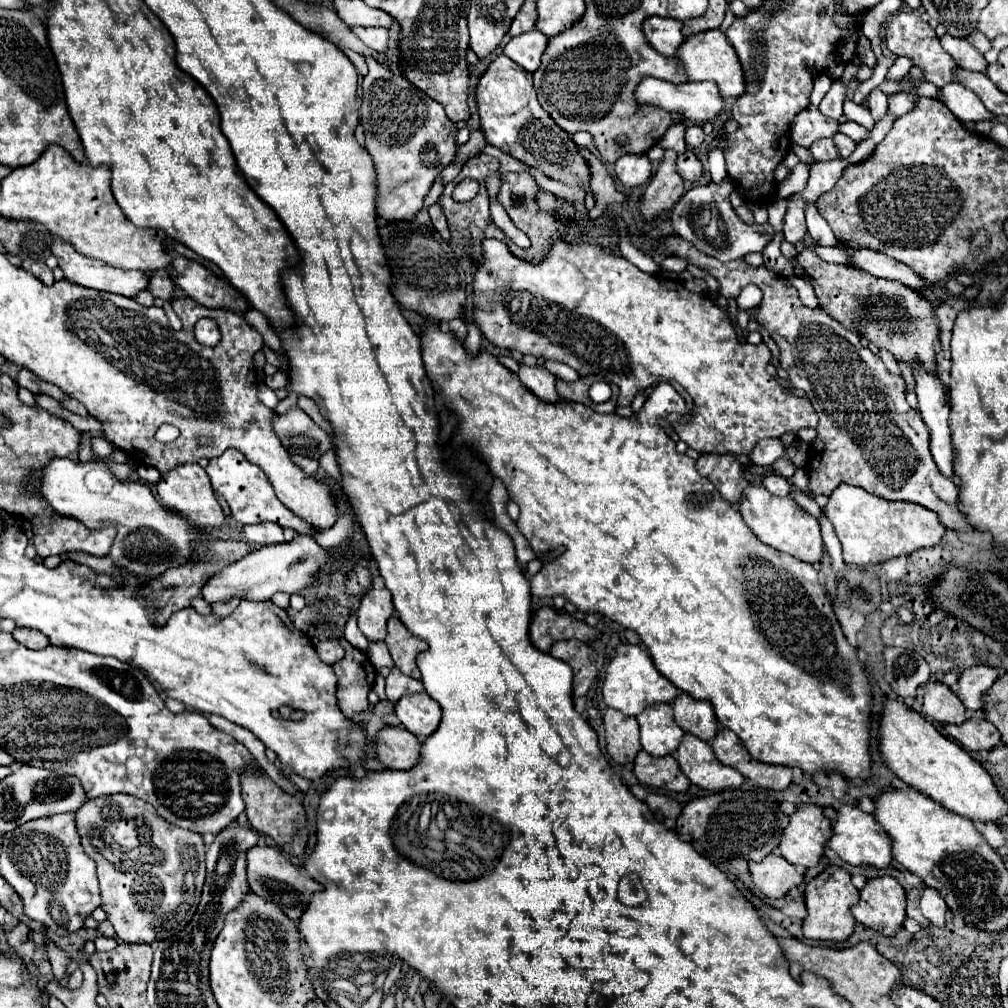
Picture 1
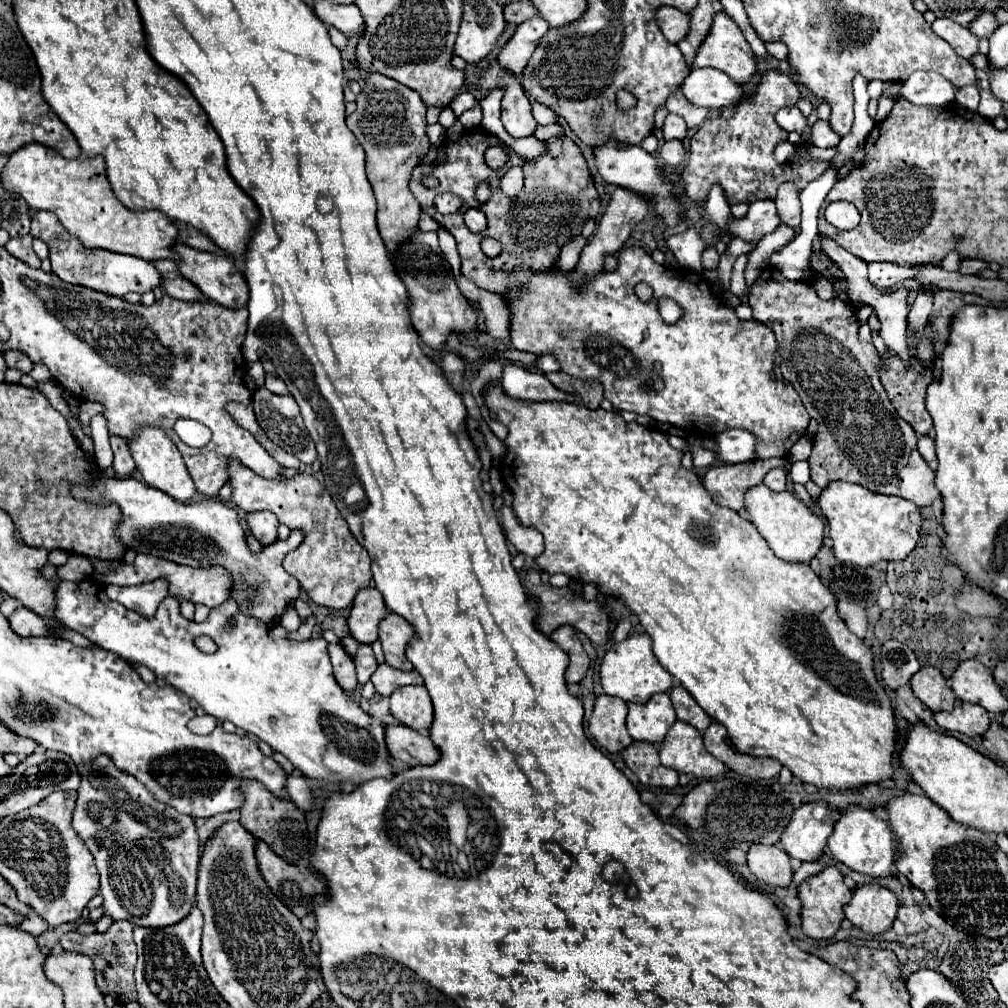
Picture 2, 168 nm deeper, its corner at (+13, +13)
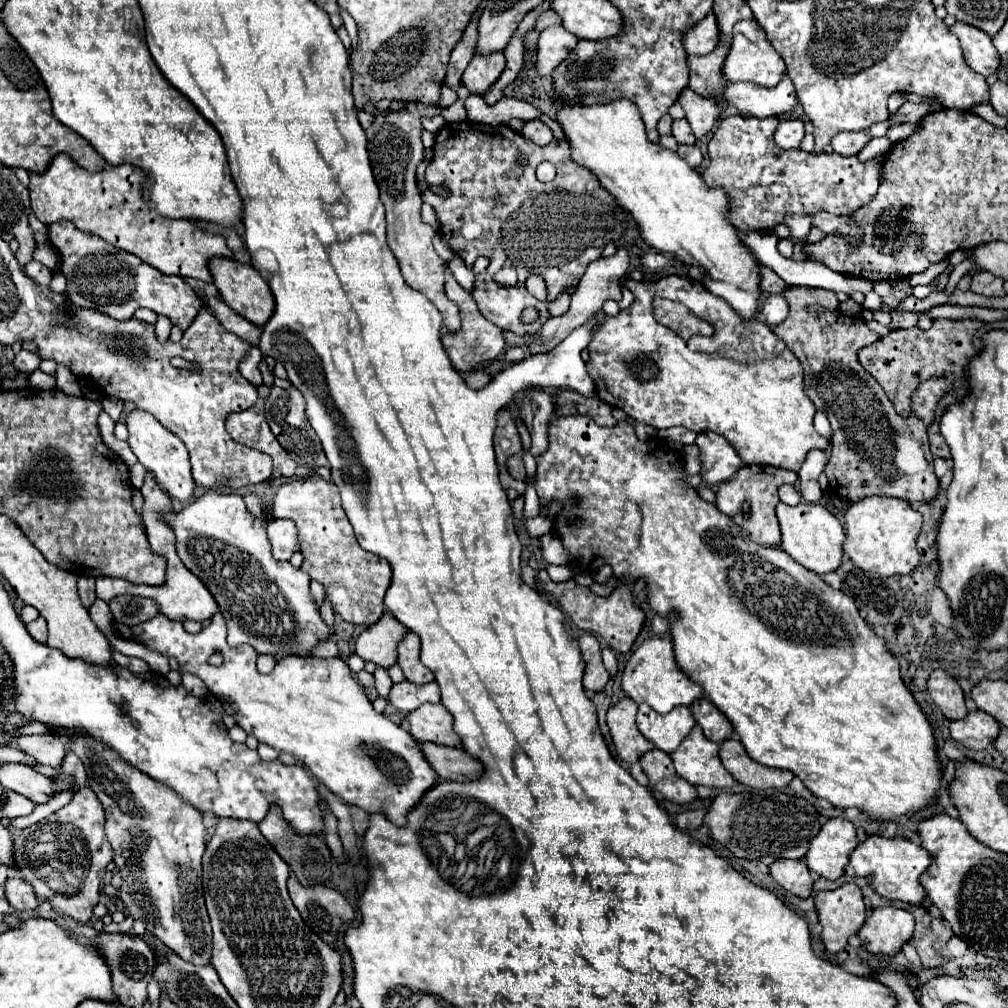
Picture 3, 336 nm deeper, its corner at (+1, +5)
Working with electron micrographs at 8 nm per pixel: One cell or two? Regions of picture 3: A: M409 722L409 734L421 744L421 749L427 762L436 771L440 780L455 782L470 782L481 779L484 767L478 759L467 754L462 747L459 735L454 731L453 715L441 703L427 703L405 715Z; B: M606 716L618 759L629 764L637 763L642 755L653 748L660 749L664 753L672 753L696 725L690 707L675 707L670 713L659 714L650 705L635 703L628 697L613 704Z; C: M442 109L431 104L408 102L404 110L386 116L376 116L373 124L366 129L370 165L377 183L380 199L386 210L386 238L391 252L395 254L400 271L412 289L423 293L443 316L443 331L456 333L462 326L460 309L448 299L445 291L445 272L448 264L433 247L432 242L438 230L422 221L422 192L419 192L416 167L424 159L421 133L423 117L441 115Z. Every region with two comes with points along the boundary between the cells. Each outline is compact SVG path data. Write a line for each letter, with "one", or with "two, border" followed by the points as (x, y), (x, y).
A: two, border (421, 744), (430, 741), (447, 746), (461, 746)
B: two, border (638, 704), (635, 724), (638, 730), (655, 747)
C: one

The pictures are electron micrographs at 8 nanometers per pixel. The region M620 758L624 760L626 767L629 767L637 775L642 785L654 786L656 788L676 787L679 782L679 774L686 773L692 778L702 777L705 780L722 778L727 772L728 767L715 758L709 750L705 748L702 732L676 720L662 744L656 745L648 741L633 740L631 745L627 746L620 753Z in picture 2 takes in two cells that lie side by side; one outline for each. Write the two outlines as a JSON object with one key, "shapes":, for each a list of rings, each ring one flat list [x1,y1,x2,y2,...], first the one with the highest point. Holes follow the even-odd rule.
{"shapes":[[[683,721,673,723,658,750,662,765,692,778,722,778,728,770,705,748,702,732]],[[633,740,622,750,620,758,637,775,642,785,670,790,678,785,679,773,661,764,658,748,659,745,648,741]]]}

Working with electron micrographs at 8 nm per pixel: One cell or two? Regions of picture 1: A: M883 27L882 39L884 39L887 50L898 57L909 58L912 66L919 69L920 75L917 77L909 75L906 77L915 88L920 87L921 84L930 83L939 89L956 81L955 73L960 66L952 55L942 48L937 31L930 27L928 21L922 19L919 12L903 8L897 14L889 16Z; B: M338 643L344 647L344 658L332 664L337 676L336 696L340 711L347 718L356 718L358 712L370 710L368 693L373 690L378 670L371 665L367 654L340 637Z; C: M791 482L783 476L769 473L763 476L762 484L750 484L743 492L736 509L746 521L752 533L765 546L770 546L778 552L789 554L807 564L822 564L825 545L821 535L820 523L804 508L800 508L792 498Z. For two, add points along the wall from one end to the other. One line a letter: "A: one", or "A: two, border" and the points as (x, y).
A: one
B: one
C: two, border (762, 484), (769, 493), (774, 495), (791, 495)

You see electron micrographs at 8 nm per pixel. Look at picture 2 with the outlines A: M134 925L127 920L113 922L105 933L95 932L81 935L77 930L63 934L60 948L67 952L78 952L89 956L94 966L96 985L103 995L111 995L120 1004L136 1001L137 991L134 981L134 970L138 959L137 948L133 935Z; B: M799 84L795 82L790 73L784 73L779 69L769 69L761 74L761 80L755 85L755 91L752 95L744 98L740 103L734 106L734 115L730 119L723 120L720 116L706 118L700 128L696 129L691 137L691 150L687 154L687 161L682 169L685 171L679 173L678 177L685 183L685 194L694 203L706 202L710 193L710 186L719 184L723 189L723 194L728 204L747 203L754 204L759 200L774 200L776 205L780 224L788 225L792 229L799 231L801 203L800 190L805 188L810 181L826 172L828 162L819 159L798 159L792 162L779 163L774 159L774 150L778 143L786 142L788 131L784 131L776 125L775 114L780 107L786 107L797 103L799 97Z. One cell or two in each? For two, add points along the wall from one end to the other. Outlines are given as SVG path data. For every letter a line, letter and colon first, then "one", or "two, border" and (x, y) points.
A: one
B: two, border (799, 190), (793, 182), (784, 182), (777, 188), (774, 199)

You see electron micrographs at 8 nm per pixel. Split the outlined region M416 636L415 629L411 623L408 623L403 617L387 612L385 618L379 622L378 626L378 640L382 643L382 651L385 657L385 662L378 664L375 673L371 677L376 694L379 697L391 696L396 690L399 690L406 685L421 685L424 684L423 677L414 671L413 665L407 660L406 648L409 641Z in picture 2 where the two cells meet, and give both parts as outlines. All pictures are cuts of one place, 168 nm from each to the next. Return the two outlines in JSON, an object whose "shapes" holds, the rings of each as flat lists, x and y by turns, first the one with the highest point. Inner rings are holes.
{"shapes":[[[388,611,378,626,378,640,382,643,385,662,401,671,414,670,413,665,407,660,406,648,415,636,415,629,411,623]],[[386,662,378,664,370,681,373,683,376,694,379,697,387,698,391,696,391,693,399,690,403,686,424,684,423,677,417,671,401,671,400,669,391,667]]]}

